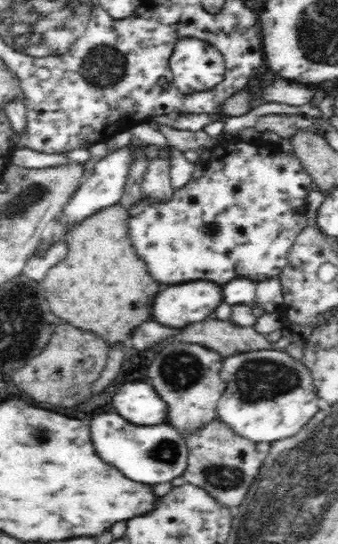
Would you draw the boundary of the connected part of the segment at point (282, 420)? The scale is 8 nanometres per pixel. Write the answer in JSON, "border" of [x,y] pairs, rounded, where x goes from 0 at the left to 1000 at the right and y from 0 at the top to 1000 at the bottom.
{"border":[[[757,643],[657,656],[648,682],[663,719],[642,739],[639,770],[672,781],[695,801],[740,809],[746,814],[796,813],[855,805],[885,794],[914,770],[944,754],[938,722],[914,682],[888,664],[840,643]]]}

